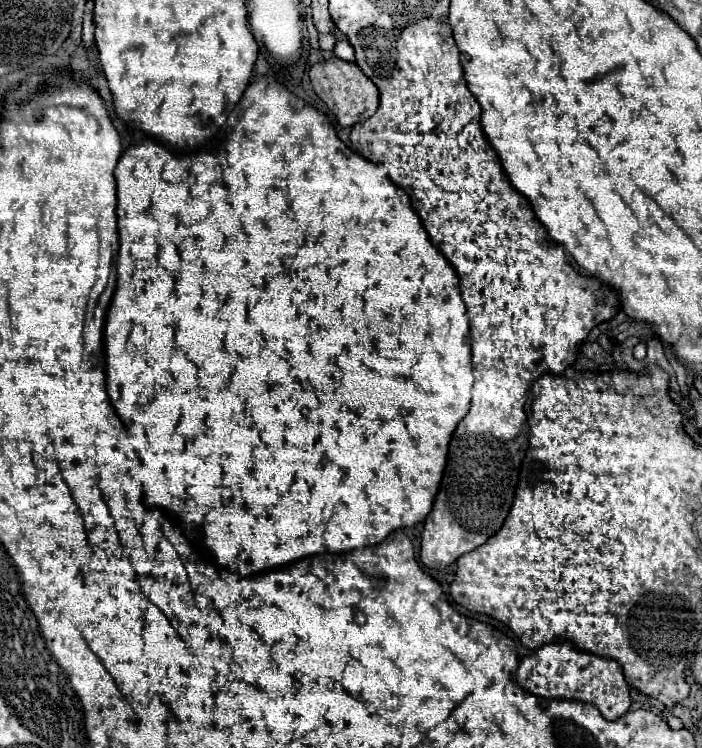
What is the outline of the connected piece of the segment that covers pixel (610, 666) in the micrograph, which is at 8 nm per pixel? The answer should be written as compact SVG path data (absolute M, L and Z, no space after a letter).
M570 641L548 643L540 649L530 651L520 661L520 667L516 671L516 681L524 691L534 693L536 697L576 699L576 701L592 703L600 709L604 717L608 717L608 721L618 719L632 705L630 685L624 679L622 665L614 659L576 649L576 645L572 645Z

